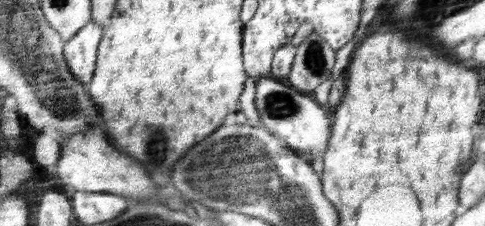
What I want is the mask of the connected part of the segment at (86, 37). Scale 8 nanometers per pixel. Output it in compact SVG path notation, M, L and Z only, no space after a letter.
M92 20L66 46L67 61L80 81L93 82L99 64L99 49L104 40L104 27Z

